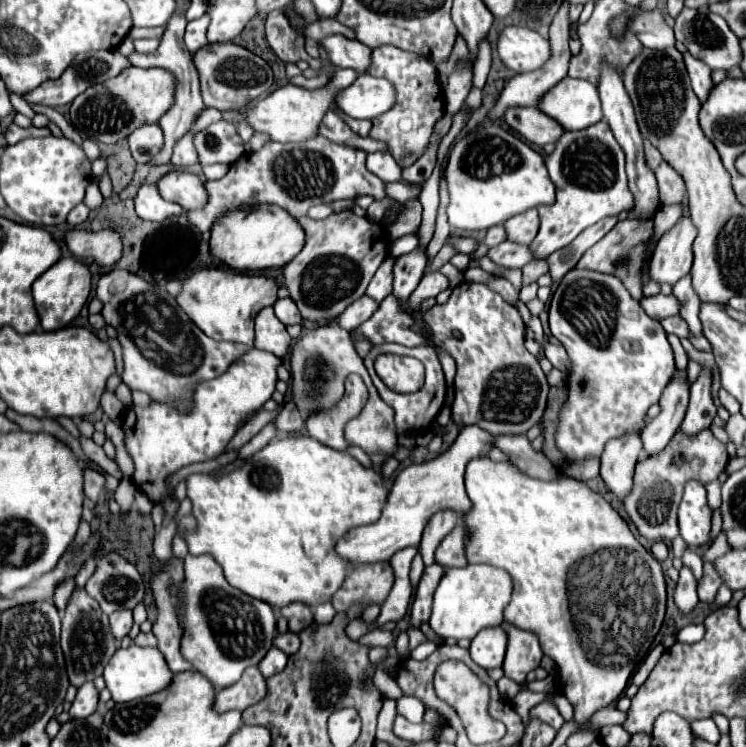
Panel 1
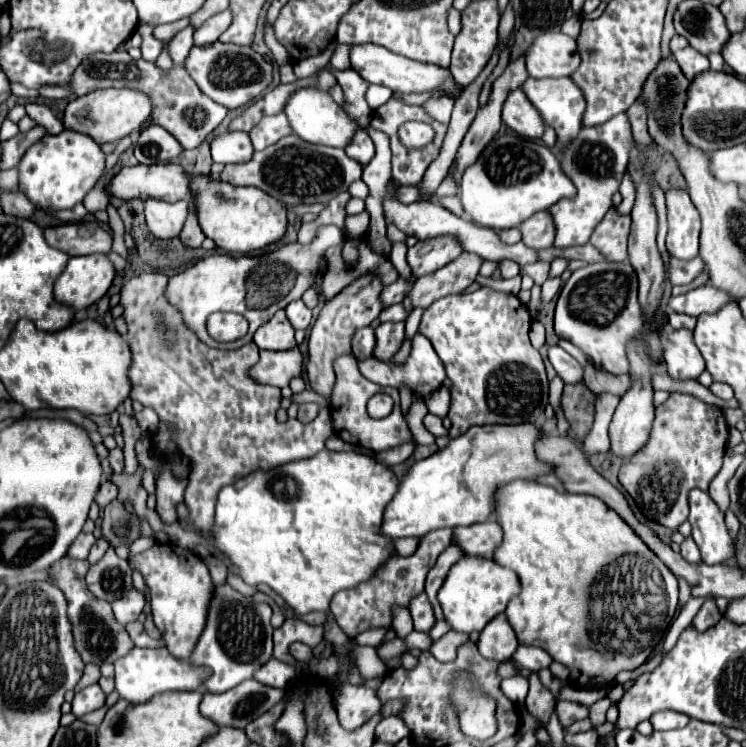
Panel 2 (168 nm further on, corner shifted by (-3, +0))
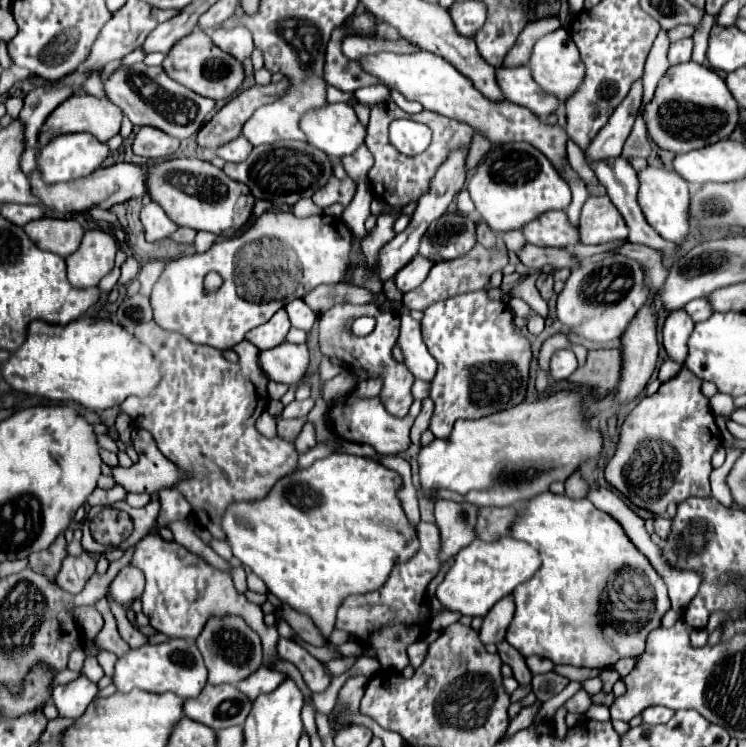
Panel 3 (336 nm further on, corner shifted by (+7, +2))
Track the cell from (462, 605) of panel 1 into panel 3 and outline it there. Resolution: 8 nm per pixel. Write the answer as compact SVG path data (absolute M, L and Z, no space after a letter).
M502 536L494 542L484 542L476 538L472 544L456 554L456 562L438 586L436 598L448 610L456 610L466 616L486 616L498 600L514 592L518 584L530 580L530 576L534 576L538 568L540 556L526 542L520 542L512 536Z

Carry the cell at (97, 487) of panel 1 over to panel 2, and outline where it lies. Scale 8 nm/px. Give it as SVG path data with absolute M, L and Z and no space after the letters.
M104 482L102 486L100 486L100 490L96 492L96 504L100 506L100 508L104 508L108 502L112 502L112 498L116 498L116 494L118 494L118 488L112 484L112 482Z

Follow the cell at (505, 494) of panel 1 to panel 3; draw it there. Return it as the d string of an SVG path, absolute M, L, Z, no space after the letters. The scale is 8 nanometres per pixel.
M552 492L536 496L536 500L528 502L518 512L512 536L534 546L542 558L542 568L514 590L516 614L506 632L506 640L526 658L538 654L550 658L554 664L572 664L582 668L606 668L616 664L620 654L604 638L604 624L598 612L600 600L608 594L608 584L624 568L642 572L642 576L650 580L654 596L658 596L654 616L650 616L650 624L646 624L642 636L648 636L648 632L658 628L662 624L662 616L670 610L664 580L646 556L628 540L618 520L598 510L586 498L572 500Z

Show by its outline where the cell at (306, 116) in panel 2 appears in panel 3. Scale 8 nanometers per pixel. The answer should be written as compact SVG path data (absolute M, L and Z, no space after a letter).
M326 104L324 108L318 108L316 112L308 112L306 118L300 122L304 134L308 136L308 142L322 152L326 152L330 158L344 158L358 150L358 146L364 144L366 138L366 126L358 120L354 108L350 104Z

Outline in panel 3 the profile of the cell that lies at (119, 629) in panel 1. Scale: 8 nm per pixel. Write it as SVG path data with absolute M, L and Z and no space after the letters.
M132 564L124 566L110 584L110 592L112 592L114 600L120 604L128 604L128 602L140 598L142 588L144 588L144 574Z

